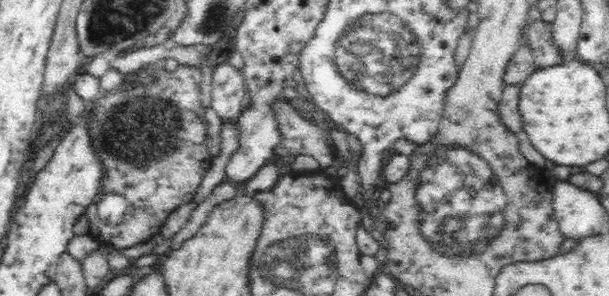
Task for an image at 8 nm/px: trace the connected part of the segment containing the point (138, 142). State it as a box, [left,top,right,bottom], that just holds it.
[84,64,214,251]

